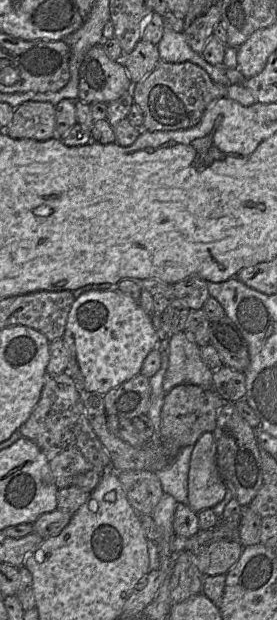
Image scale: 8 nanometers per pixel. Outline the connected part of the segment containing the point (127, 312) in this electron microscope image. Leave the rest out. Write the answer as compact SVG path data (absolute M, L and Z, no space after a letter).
M89 290L77 297L69 312L62 338L69 352L69 364L65 372L73 378L78 391L84 388L102 396L140 374L145 358L159 341L151 316L135 298L119 290Z

